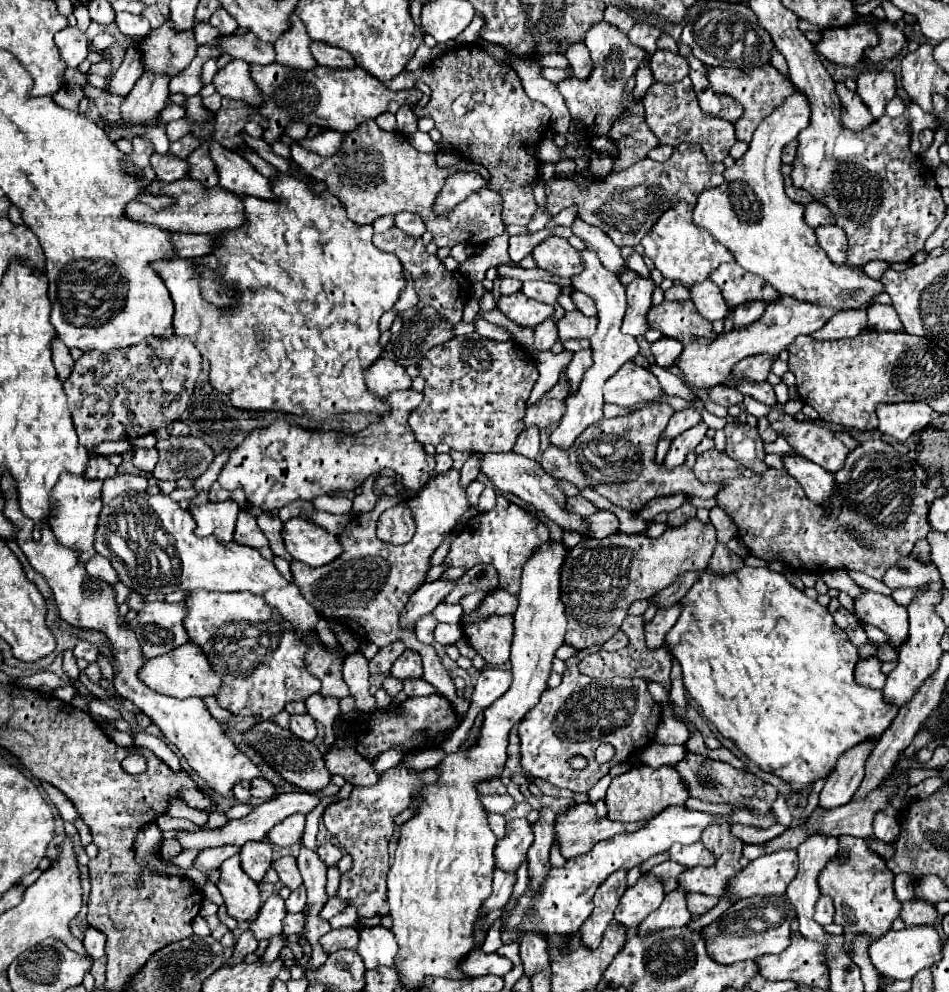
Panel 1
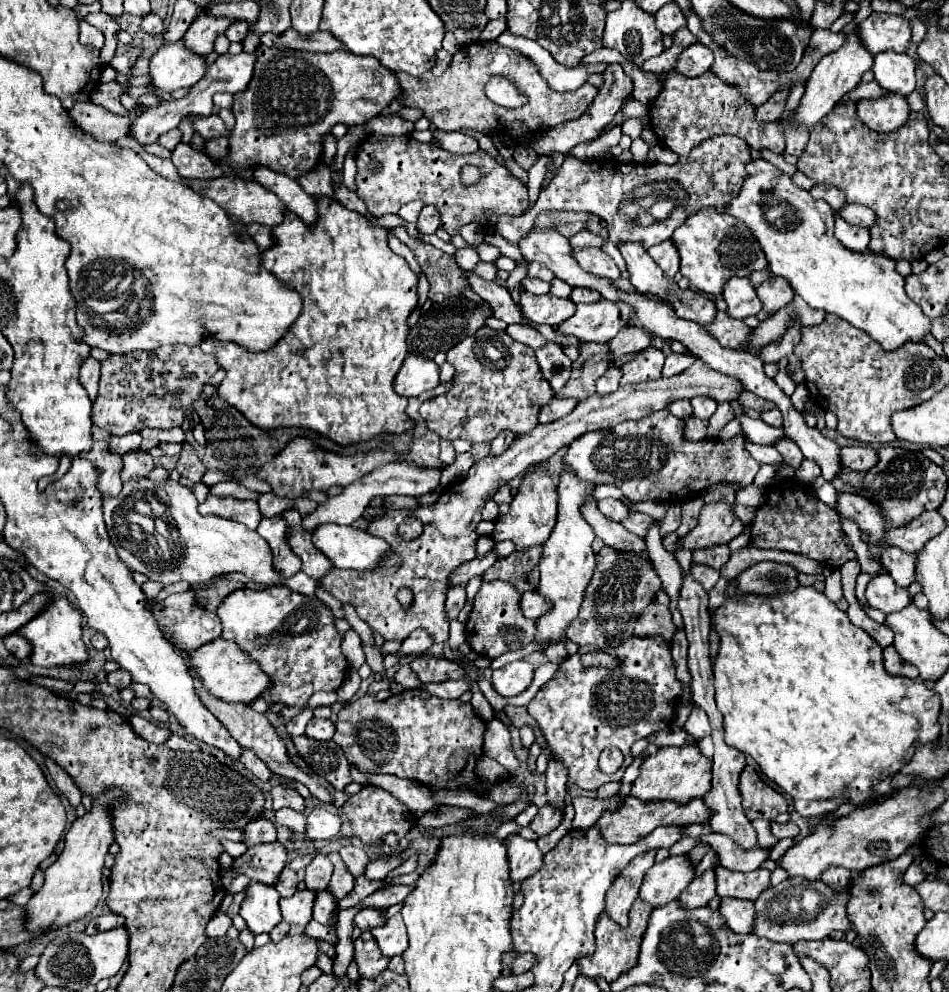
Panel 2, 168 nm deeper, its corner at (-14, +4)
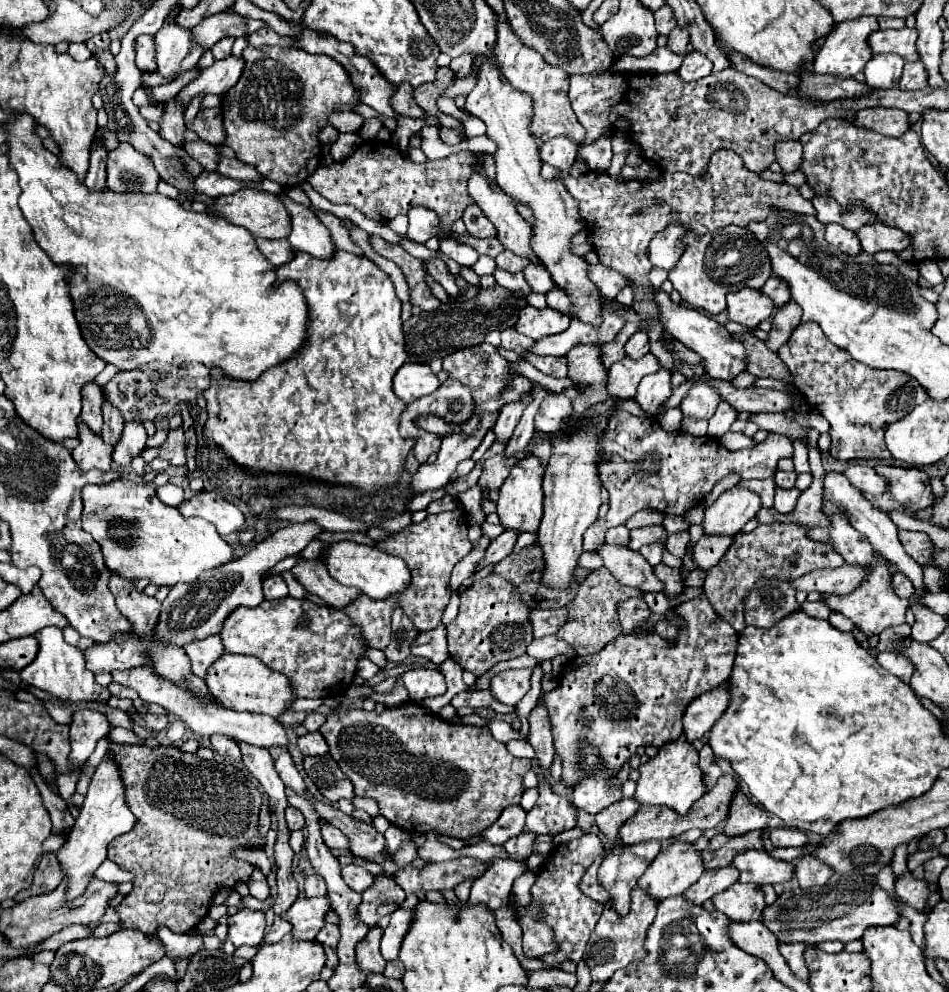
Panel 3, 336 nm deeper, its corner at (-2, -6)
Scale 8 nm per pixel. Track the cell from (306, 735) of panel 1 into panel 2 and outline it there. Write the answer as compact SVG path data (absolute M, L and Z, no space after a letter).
M315 717L307 723L307 731L305 731L307 737L313 737L317 741L329 741L333 733L335 733L335 725L329 719L315 719Z

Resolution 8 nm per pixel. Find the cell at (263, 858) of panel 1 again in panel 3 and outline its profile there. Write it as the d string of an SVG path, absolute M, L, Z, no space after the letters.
M255 869L253 875L249 877L249 893L251 893L251 897L255 897L259 901L265 901L269 897L267 879L265 879L265 875L259 869Z

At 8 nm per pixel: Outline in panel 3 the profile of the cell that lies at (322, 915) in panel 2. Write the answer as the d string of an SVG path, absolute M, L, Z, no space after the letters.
M327 923L325 929L321 929L321 931L317 933L317 941L323 943L323 945L329 945L331 949L335 949L337 943L339 943L339 927Z

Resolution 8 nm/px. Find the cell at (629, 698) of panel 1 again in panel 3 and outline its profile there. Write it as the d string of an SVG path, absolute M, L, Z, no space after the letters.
M703 595L681 603L675 607L675 613L685 621L675 639L663 639L655 631L647 635L619 635L597 655L571 659L571 667L565 669L563 677L559 679L559 687L545 695L547 709L551 713L555 749L563 757L563 783L567 787L579 781L579 769L575 769L573 753L579 737L585 737L597 745L603 753L603 759L607 761L607 767L619 773L623 763L629 761L639 747L651 745L661 749L665 743L679 737L683 733L681 717L687 705L701 693L719 687L731 677L739 633L727 621L717 617L715 609Z

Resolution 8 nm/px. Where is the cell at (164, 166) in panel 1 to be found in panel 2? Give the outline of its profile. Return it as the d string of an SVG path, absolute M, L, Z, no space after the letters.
M179 143L173 149L171 157L173 165L177 167L181 177L193 177L193 179L215 179L223 173L219 171L217 163L213 163L207 155L193 149L189 143Z

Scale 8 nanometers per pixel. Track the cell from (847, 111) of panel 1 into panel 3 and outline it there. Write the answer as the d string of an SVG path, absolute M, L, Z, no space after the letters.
M861 109L859 111L859 127L889 135L889 137L901 137L909 127L909 113L901 109Z

